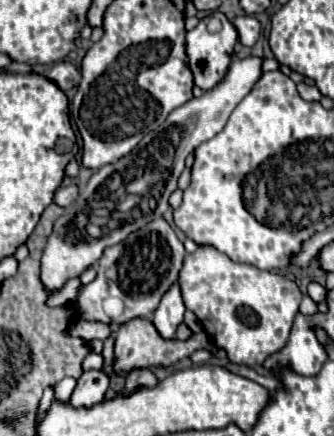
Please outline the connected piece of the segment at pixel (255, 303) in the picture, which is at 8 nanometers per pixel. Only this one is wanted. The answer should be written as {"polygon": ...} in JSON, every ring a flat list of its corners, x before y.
{"polygon":[[198,246,196,252,184,258,178,282,186,308,198,316,214,344,226,350,230,362,250,368,260,366,288,342,302,300,292,280,250,264,232,262,214,246]]}

